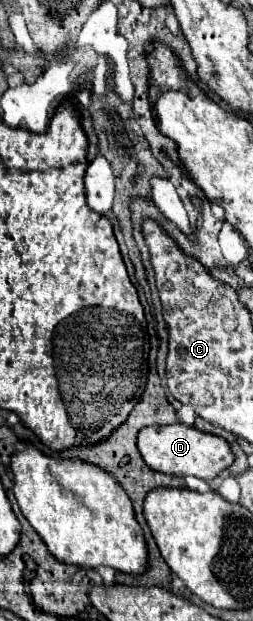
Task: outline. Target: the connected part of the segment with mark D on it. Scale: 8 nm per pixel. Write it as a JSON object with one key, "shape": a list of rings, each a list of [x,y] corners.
{"shape":[[[185,424],[145,426],[137,434],[137,448],[151,470],[175,474],[175,476],[193,474],[201,480],[215,478],[223,468],[227,468],[233,462],[233,452],[221,436],[201,432],[201,430],[197,430],[193,426],[185,426]]]}

